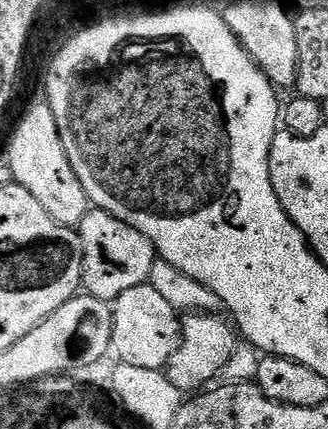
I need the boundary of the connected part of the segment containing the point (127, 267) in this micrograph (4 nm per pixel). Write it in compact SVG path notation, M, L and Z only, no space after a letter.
M91 209L76 230L82 242L81 290L85 294L113 304L120 293L128 293L128 289L136 289L136 285L149 280L156 252L140 229L132 229L132 225L112 217L112 213Z

